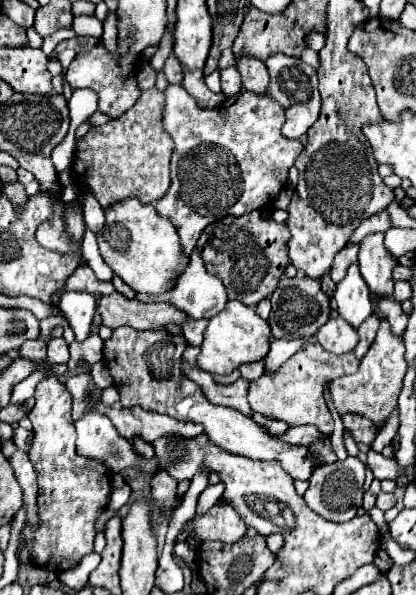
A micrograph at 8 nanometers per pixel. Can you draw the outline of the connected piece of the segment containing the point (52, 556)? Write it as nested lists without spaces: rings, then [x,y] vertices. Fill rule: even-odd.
[[[47,375],[35,389],[35,407],[29,415],[33,423],[33,447],[29,459],[39,481],[39,529],[25,525],[27,547],[21,557],[31,557],[37,565],[55,571],[73,569],[87,553],[93,551],[95,519],[109,503],[111,483],[109,469],[97,461],[87,461],[75,453],[75,423],[71,419],[71,393],[55,377]]]

